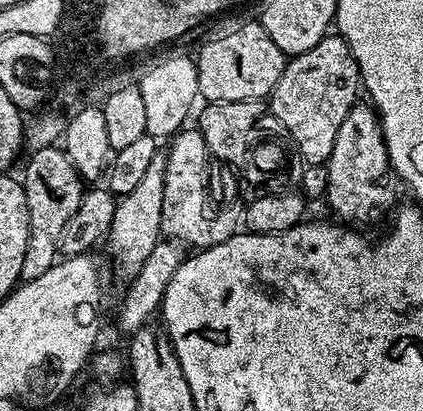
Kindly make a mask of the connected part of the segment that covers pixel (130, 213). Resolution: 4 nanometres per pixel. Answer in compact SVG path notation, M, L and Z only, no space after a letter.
M157 153L154 161L138 180L138 186L130 193L119 196L114 209L114 221L108 230L107 242L116 243L112 247L112 267L123 281L130 281L146 265L154 245L162 242L160 226L162 225L162 189L164 188L164 155Z

